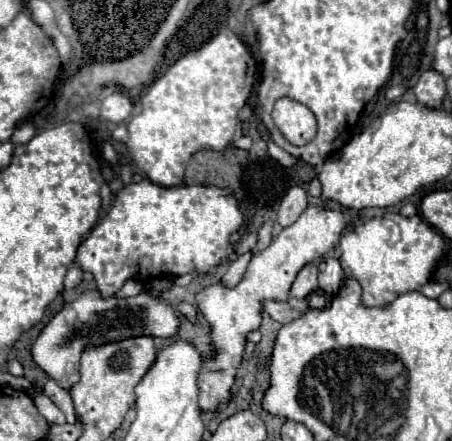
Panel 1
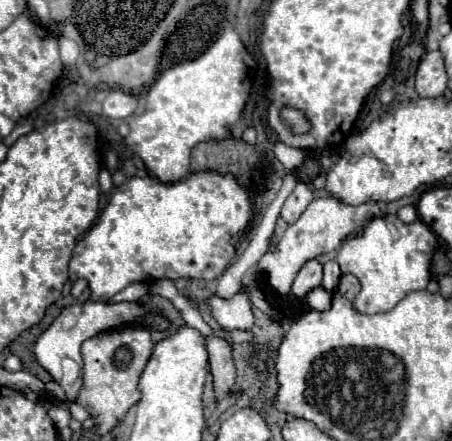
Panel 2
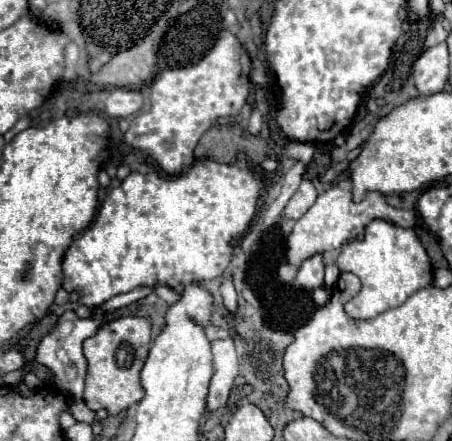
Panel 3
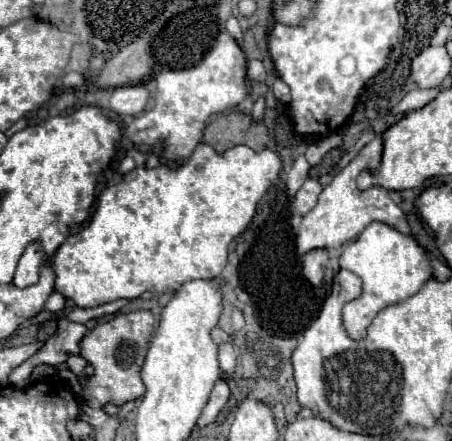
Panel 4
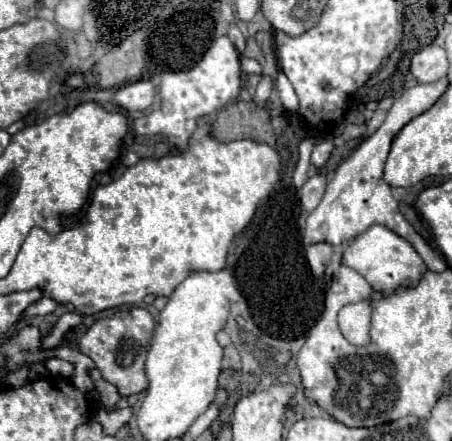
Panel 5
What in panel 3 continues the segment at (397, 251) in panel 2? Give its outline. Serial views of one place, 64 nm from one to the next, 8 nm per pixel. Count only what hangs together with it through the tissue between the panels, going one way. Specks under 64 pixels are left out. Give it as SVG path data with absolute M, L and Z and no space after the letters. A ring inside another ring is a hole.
M372 220L362 238L350 240L342 246L338 256L338 268L342 272L352 272L360 278L362 290L356 298L346 304L346 312L352 318L368 320L390 308L396 308L408 300L416 290L426 288L432 280L430 258L414 228L402 228L388 220Z

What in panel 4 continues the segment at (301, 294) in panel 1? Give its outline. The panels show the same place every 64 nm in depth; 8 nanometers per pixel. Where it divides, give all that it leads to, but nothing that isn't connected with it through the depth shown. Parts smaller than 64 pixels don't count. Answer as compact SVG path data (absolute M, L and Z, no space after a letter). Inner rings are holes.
M312 250L302 258L302 278L308 280L312 286L320 286L324 278L324 270L328 264L328 252L326 250Z

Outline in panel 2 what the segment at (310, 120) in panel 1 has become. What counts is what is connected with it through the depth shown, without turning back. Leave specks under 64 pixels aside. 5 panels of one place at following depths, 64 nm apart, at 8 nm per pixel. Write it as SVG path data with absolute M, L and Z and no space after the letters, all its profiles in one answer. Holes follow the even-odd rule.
M284 106L284 108L280 110L280 118L282 118L282 122L284 122L286 126L290 126L292 132L296 132L296 134L306 134L306 132L312 130L310 120L308 120L306 114L304 114L302 110L298 110L298 108Z

